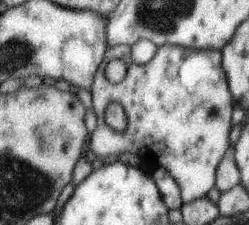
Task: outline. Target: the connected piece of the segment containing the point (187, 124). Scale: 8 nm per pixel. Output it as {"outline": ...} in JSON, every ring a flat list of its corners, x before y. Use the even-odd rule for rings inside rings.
{"outline":[[118,44,105,51,106,63,112,59,122,59,128,65,126,77,118,83,110,83,104,77,104,62,96,72,90,93,93,99,93,110,97,115,97,126,90,133,89,149,96,156,108,162,116,160,122,153,134,153,141,157,150,156,170,172,181,191,184,204,206,198,207,193,215,186,215,173,224,154,231,149,228,138,232,121,231,89,228,87,225,71,222,69,221,50,200,50,189,47,165,45,156,50,151,61,138,65,132,62,130,46],[110,103,119,103,127,115,127,127,120,133,114,131,104,121,104,112]]}

